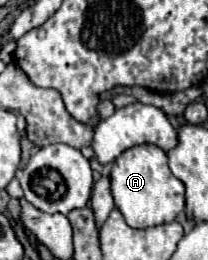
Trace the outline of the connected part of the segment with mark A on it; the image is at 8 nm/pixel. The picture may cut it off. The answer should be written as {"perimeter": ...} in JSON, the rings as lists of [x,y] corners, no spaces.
{"perimeter":[[[155,144],[133,146],[115,160],[111,170],[111,192],[115,206],[121,210],[125,222],[131,228],[169,224],[181,210],[185,210],[185,184],[171,174],[165,150]]]}

